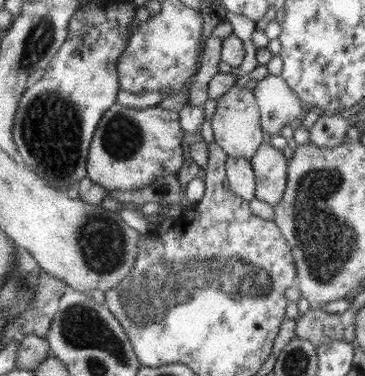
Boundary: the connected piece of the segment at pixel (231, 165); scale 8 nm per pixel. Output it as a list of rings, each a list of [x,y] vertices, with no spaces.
[[[228,156],[226,158],[226,178],[229,180],[230,190],[239,199],[249,202],[256,197],[256,180],[250,159]]]

